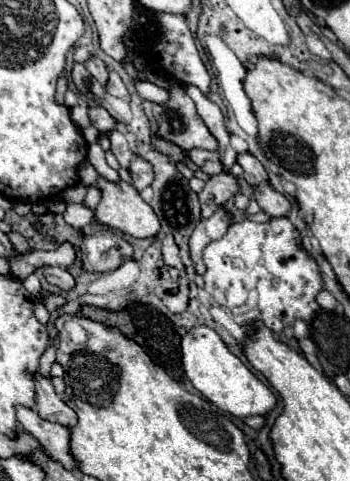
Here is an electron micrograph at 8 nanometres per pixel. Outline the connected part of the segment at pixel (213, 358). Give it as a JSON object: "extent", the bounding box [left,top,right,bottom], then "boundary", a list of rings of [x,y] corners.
{"extent":[180,326,277,418],"boundary":[[[207,326],[191,328],[181,338],[180,346],[185,376],[217,408],[221,408],[237,418],[245,418],[245,416],[255,416],[255,414],[263,416],[275,406],[277,400],[275,400],[273,392],[237,356],[233,356],[227,350],[225,342],[217,336],[217,332],[213,328],[207,328]]]}

